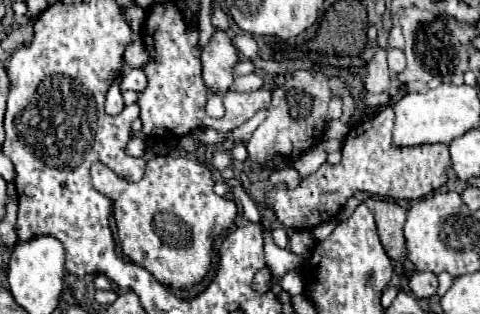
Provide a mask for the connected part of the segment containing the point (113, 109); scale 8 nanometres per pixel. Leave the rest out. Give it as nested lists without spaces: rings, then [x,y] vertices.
[[[123,73],[113,77],[113,83],[105,93],[105,113],[109,113],[109,115],[119,115],[123,111],[123,107],[125,107],[123,97],[121,97],[121,89],[119,89],[121,79],[123,79]]]

